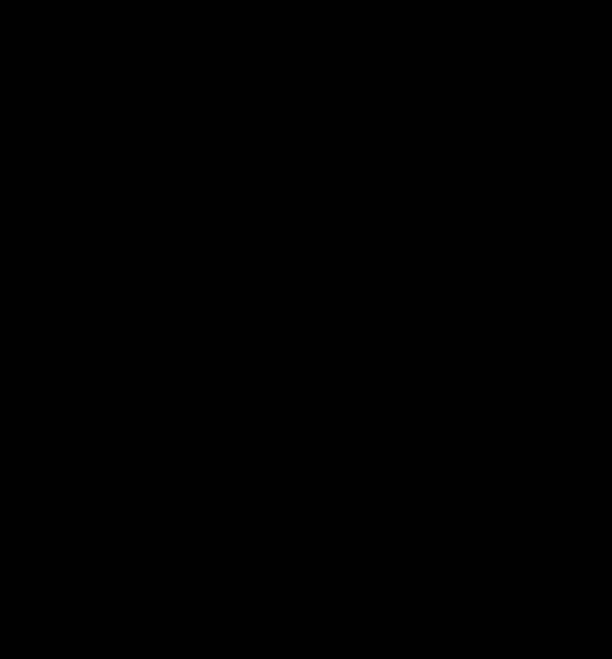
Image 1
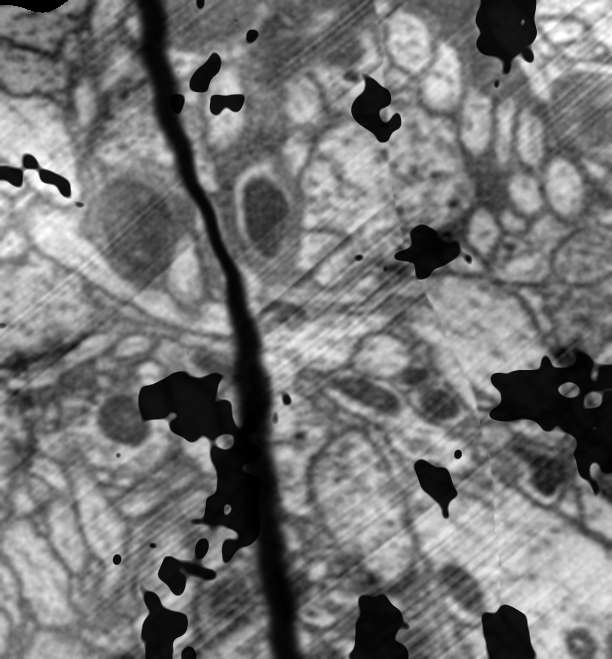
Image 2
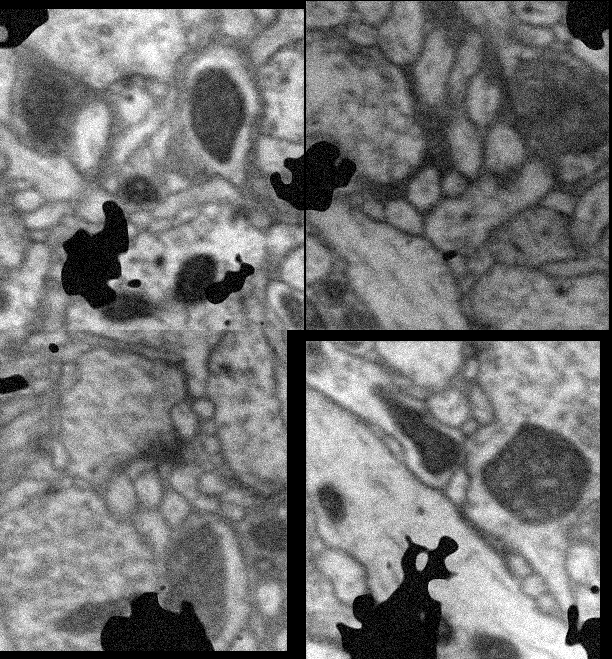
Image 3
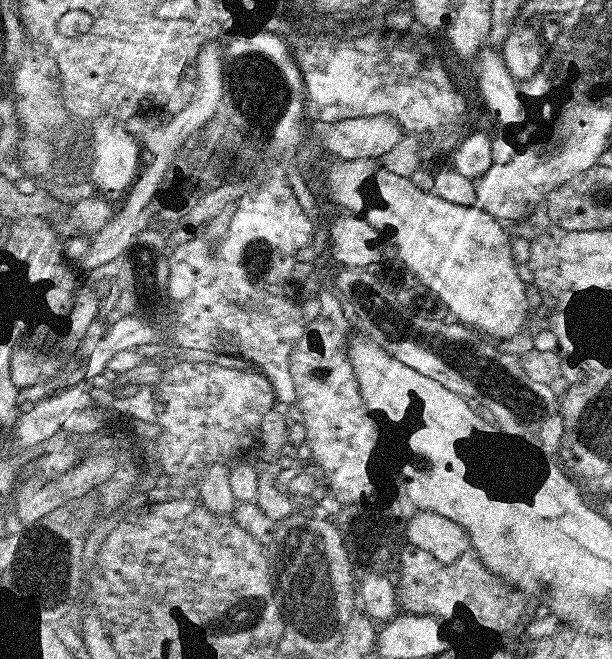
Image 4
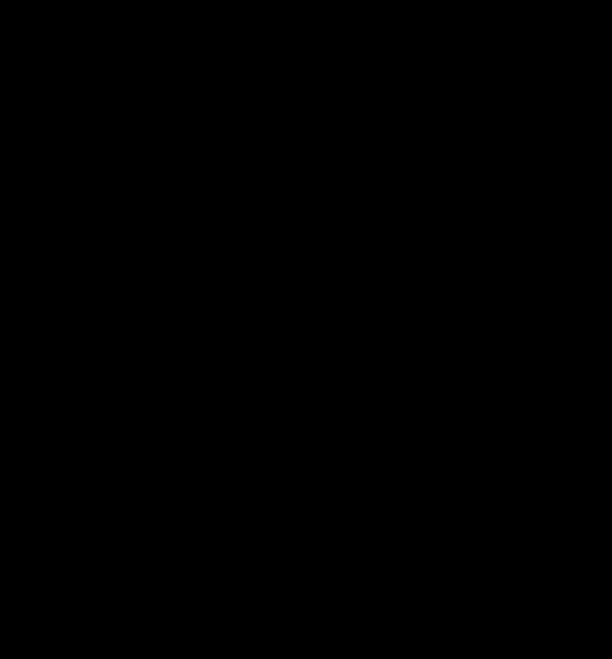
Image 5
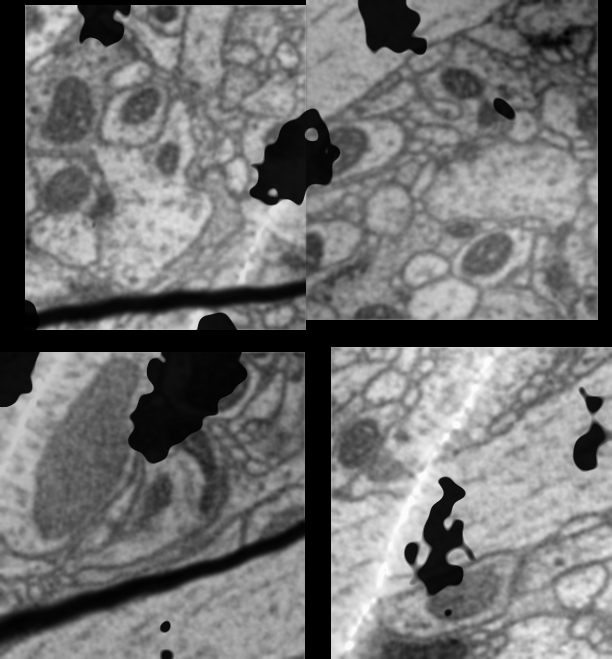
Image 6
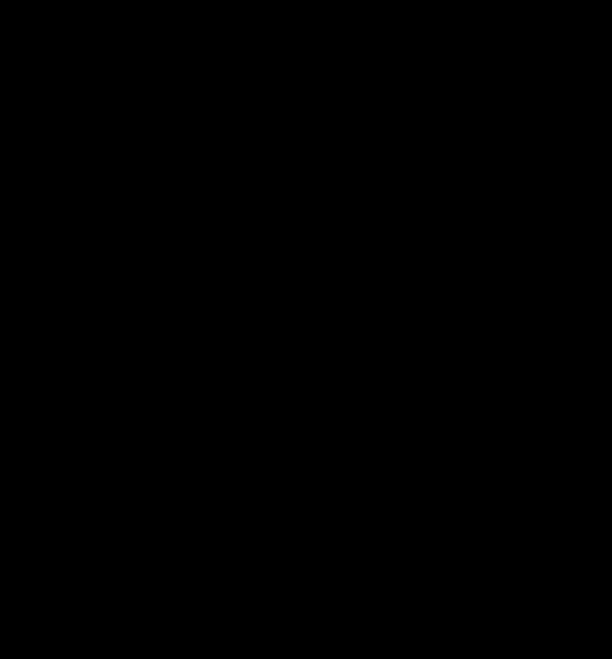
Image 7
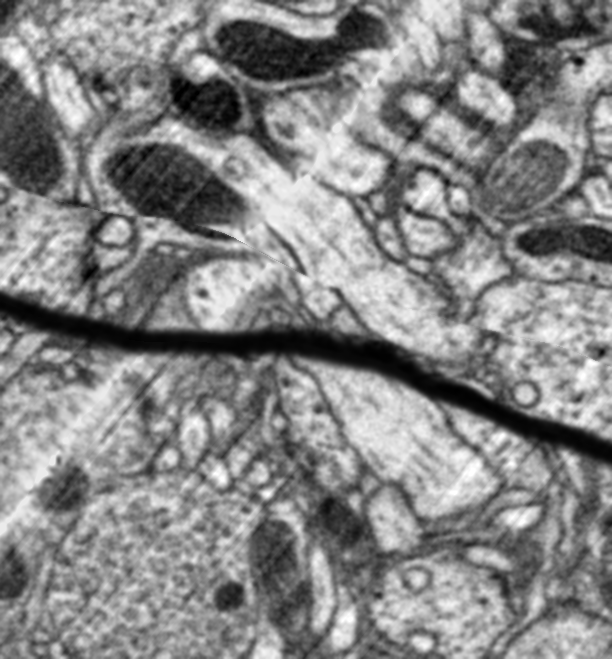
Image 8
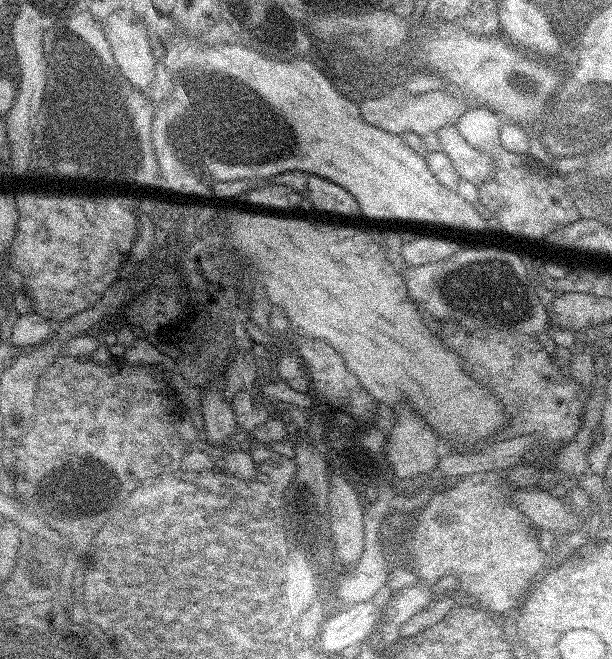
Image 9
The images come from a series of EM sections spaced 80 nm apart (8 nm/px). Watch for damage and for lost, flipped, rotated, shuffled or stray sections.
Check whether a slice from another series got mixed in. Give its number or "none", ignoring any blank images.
6

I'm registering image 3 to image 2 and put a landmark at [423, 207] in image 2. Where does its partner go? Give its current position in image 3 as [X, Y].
[375, 161]

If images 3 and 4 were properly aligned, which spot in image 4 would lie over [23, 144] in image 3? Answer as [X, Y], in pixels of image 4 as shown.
[49, 193]

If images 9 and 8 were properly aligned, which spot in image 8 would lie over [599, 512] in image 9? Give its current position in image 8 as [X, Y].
[576, 568]

